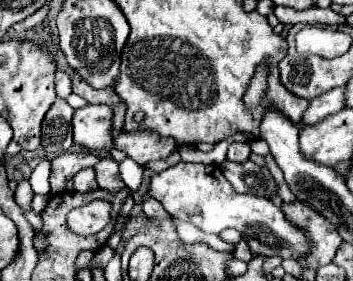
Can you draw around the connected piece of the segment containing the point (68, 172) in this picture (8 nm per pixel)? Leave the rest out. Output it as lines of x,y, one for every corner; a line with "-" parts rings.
65,152
51,160
51,194
63,192
67,180
73,178
79,170
93,166
99,160
99,156
91,152

